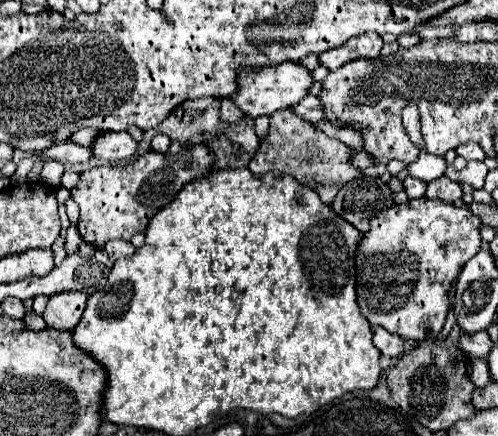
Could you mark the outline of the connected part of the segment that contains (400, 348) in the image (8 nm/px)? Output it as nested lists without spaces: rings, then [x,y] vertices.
[[[374,328],[374,346],[390,358],[400,358],[404,352],[404,338],[398,338],[398,334],[390,334],[388,330]]]

